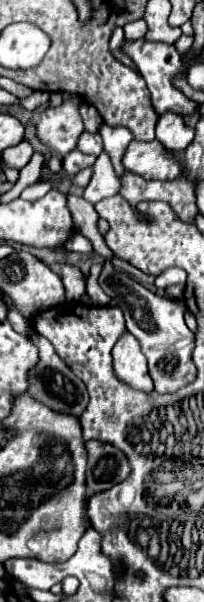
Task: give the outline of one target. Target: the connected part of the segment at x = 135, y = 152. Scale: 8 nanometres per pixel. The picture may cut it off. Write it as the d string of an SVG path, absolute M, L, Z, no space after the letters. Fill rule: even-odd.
M157 139L143 143L131 141L123 155L123 169L141 175L143 179L171 181L179 179L179 159L175 153L167 151Z

